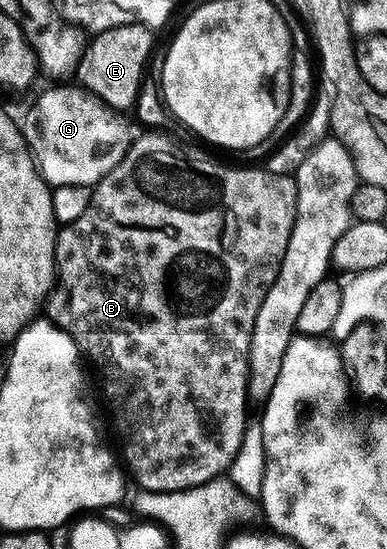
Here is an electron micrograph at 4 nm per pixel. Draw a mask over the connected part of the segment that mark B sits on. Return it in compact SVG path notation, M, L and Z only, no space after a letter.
M160 134L148 135L152 136L140 136L136 141L133 142L132 140L127 145L127 152L125 152L121 161L92 188L92 197L86 206L86 210L82 210L82 214L78 214L78 218L74 222L63 225L57 231L56 275L53 286L48 291L46 316L52 323L57 324L63 332L70 334L70 338L74 338L81 357L89 365L91 365L90 363L96 364L97 370L108 379L101 382L100 392L104 395L104 400L108 403L109 410L112 411L112 428L116 431L117 438L121 440L120 452L118 448L118 456L122 461L123 467L126 469L127 475L130 477L131 483L133 480L137 484L135 486L137 489L146 492L186 492L190 488L197 488L199 484L205 484L211 480L223 477L229 471L231 464L235 460L235 456L238 454L240 443L243 440L245 425L250 420L250 415L248 415L248 404L250 405L250 395L248 392L248 351L252 345L254 320L258 318L258 308L262 306L262 298L266 298L266 294L270 290L270 286L282 266L282 258L286 254L286 242L290 242L290 230L294 226L294 218L296 217L298 190L296 189L295 179L292 176L279 176L278 174L269 172L267 167L264 166L231 168L230 165L219 164L216 160L191 160L170 137L156 136Z

